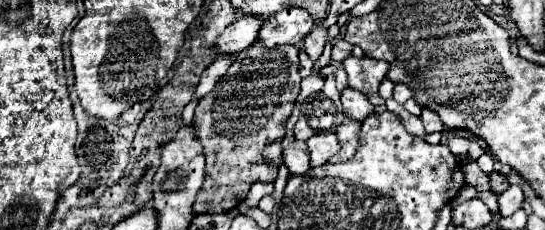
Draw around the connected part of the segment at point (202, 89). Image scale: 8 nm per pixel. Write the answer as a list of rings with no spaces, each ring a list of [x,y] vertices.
[[[232,54],[232,58],[216,58],[204,72],[202,72],[202,78],[200,78],[200,84],[198,84],[198,88],[196,88],[196,98],[202,98],[202,96],[206,96],[212,88],[214,88],[214,84],[226,74],[226,70],[236,62],[234,60],[236,58],[236,54]]]

